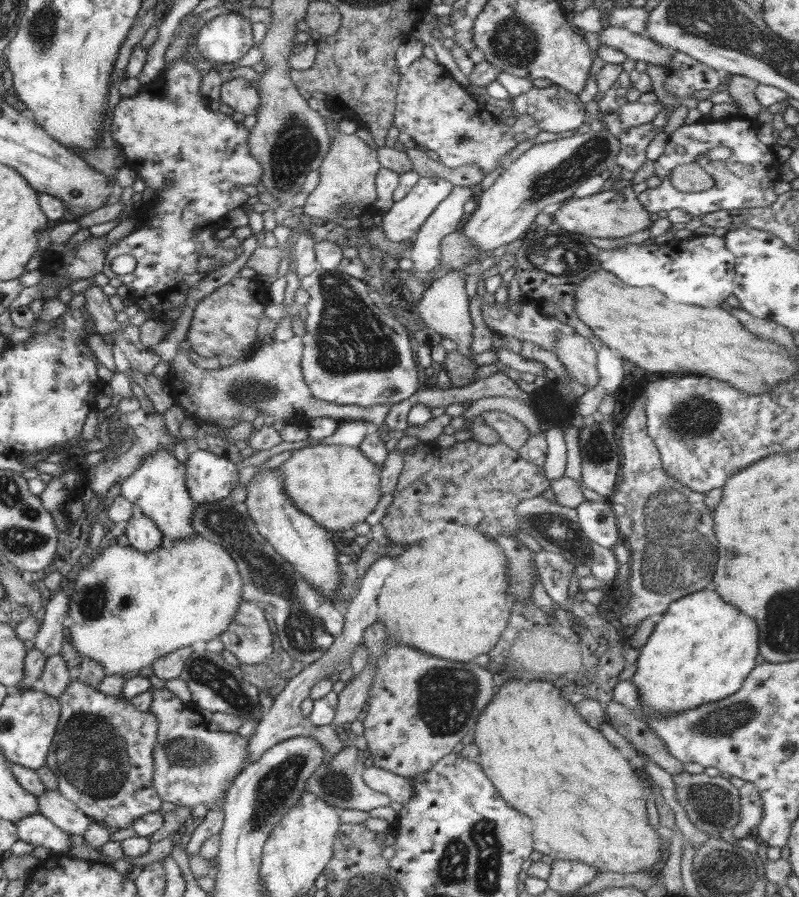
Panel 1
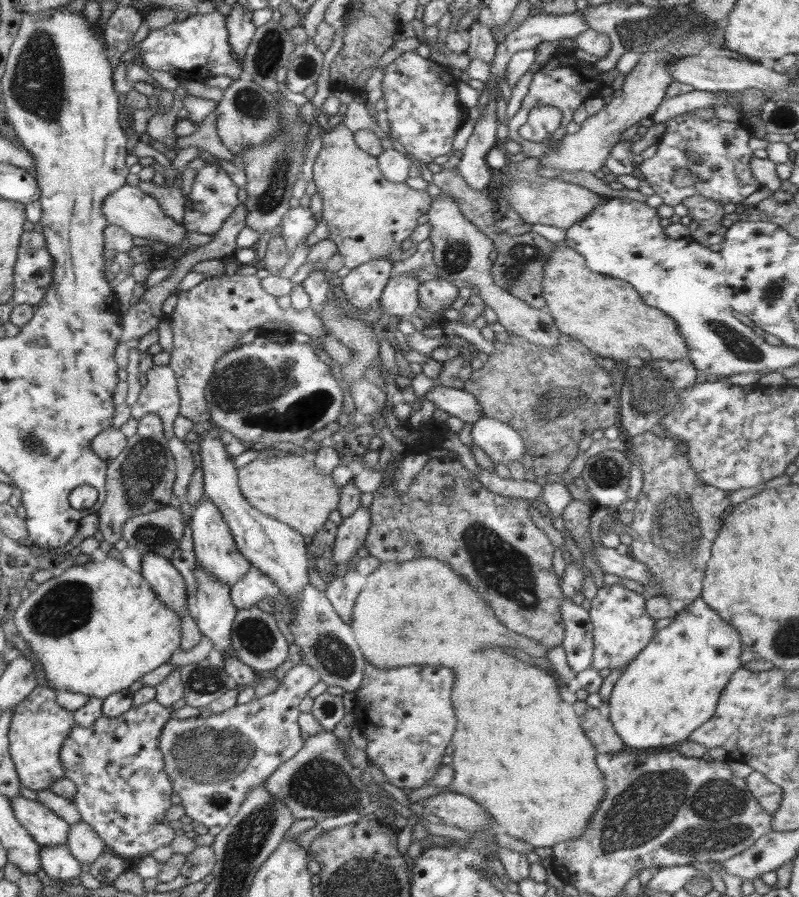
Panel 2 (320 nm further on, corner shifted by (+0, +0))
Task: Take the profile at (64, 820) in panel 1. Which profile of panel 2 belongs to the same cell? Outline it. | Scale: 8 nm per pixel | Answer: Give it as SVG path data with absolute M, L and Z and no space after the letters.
M82 820L70 825L67 844L72 856L81 864L89 866L106 851L104 842L92 829L92 826Z

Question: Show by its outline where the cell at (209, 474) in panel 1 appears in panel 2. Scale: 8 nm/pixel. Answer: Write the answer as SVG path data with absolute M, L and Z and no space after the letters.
M207 497L193 508L190 524L192 529L195 564L205 568L209 574L213 574L220 582L232 586L236 584L249 571L250 563L236 548L230 528L223 519L218 507Z

